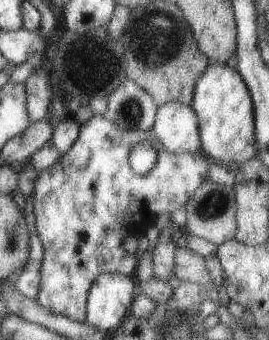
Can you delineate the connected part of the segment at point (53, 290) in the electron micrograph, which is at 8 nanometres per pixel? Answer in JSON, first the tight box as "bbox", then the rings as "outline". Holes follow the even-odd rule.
{"bbox":[33,114,211,322],"outline":[[[94,114],[80,125],[77,140],[65,152],[55,166],[45,168],[37,174],[33,188],[35,228],[43,246],[41,262],[40,290],[37,304],[52,313],[66,316],[75,322],[86,320],[86,306],[95,279],[103,273],[132,276],[137,268],[137,255],[131,254],[121,246],[126,236],[135,226],[152,225],[157,214],[173,214],[177,208],[186,206],[193,192],[207,181],[211,161],[201,152],[173,154],[157,140],[152,130],[121,130],[115,122],[104,115]],[[149,142],[157,152],[157,164],[147,174],[137,174],[129,164],[129,152],[139,144]]]}

